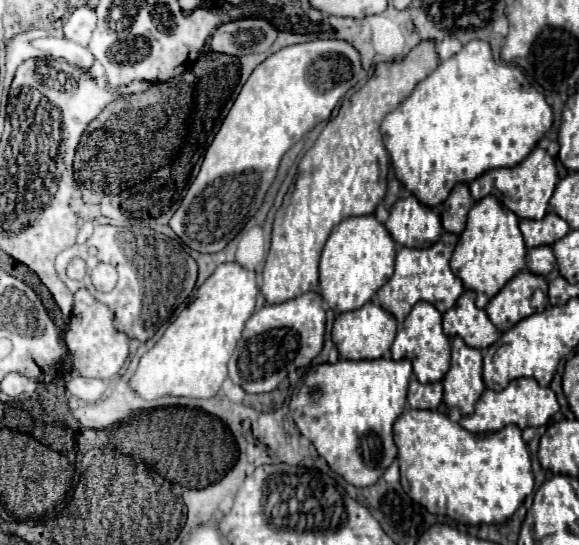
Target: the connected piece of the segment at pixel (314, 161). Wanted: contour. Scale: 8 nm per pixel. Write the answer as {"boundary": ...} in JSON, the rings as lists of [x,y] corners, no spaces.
{"boundary":[[[420,42],[400,62],[378,64],[374,76],[348,102],[342,102],[338,116],[326,124],[314,146],[304,154],[288,202],[282,204],[274,220],[272,246],[262,272],[262,294],[268,304],[280,304],[304,292],[316,292],[318,260],[332,228],[350,216],[374,214],[384,198],[384,190],[378,184],[378,156],[384,154],[380,122],[438,64],[434,42]]]}

